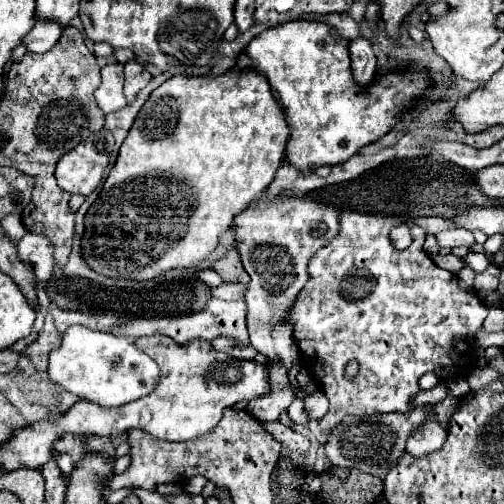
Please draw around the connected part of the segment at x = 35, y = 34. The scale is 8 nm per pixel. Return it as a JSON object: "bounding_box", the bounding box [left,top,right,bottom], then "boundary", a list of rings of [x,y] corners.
{"bounding_box":[23,23,63,53],"boundary":[[[35,23],[35,27],[23,39],[23,45],[29,53],[45,53],[59,41],[61,33],[63,27],[57,27],[57,23]]]}

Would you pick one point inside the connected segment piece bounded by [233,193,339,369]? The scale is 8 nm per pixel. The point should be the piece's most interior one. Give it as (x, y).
(276, 258)

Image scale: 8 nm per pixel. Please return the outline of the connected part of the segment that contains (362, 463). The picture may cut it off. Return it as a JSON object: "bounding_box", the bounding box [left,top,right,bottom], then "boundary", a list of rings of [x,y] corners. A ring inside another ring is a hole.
{"bounding_box":[309,405,429,495],"boundary":[[[421,405],[409,411],[409,415],[401,413],[385,413],[385,415],[365,415],[365,417],[353,417],[347,415],[327,437],[325,443],[325,457],[329,459],[329,467],[319,473],[309,483],[309,493],[317,495],[321,491],[321,475],[327,475],[333,467],[349,467],[349,469],[361,469],[365,473],[377,475],[383,479],[387,471],[395,465],[397,457],[405,451],[407,437],[425,421],[429,405]]]}

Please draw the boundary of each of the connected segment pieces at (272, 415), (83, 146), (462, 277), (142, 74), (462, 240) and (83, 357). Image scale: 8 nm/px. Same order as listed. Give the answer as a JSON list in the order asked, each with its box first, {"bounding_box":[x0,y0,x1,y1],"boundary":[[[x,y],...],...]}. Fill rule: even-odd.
[{"bounding_box":[247,364,295,421],"boundary":[[[280,364],[273,365],[271,371],[269,371],[269,381],[273,383],[271,389],[273,393],[267,397],[259,397],[259,399],[253,399],[249,405],[247,405],[247,411],[257,417],[259,421],[277,421],[279,415],[283,411],[287,411],[287,407],[291,405],[291,401],[295,399],[293,391],[289,391],[289,377],[287,377],[287,369]]]},{"bounding_box":[55,131,111,195],"boundary":[[[105,131],[95,133],[87,141],[79,143],[57,163],[55,177],[59,187],[71,195],[91,195],[101,183],[103,171],[111,161],[109,153],[111,149]]]},{"bounding_box":[457,267,475,291],"boundary":[[[463,267],[463,269],[457,273],[457,277],[459,277],[459,287],[461,287],[463,291],[473,291],[473,277],[475,277],[475,273],[473,273],[469,267]]]},{"bounding_box":[125,59,151,103],"boundary":[[[135,59],[125,63],[125,97],[131,103],[137,93],[151,81],[151,73]]]},{"bounding_box":[437,229,475,249],"boundary":[[[447,229],[447,231],[441,231],[437,235],[439,239],[439,247],[447,247],[447,249],[453,249],[453,247],[473,247],[475,245],[475,239],[473,239],[473,233],[467,231],[467,229]]]},{"bounding_box":[49,325,159,407],"boundary":[[[73,325],[63,335],[61,347],[49,355],[49,379],[75,393],[79,399],[103,407],[119,407],[149,395],[157,385],[159,367],[147,353],[139,351],[135,343],[125,337]]]}]

